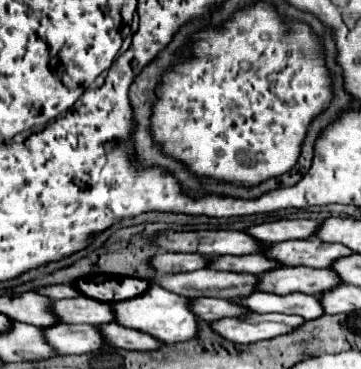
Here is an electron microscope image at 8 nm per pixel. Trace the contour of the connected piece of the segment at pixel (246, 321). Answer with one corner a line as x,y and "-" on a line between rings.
250,314
250,316
214,320
210,328
230,342
252,344
258,340
286,334
296,326
300,326
302,322
304,318
288,316
288,314

